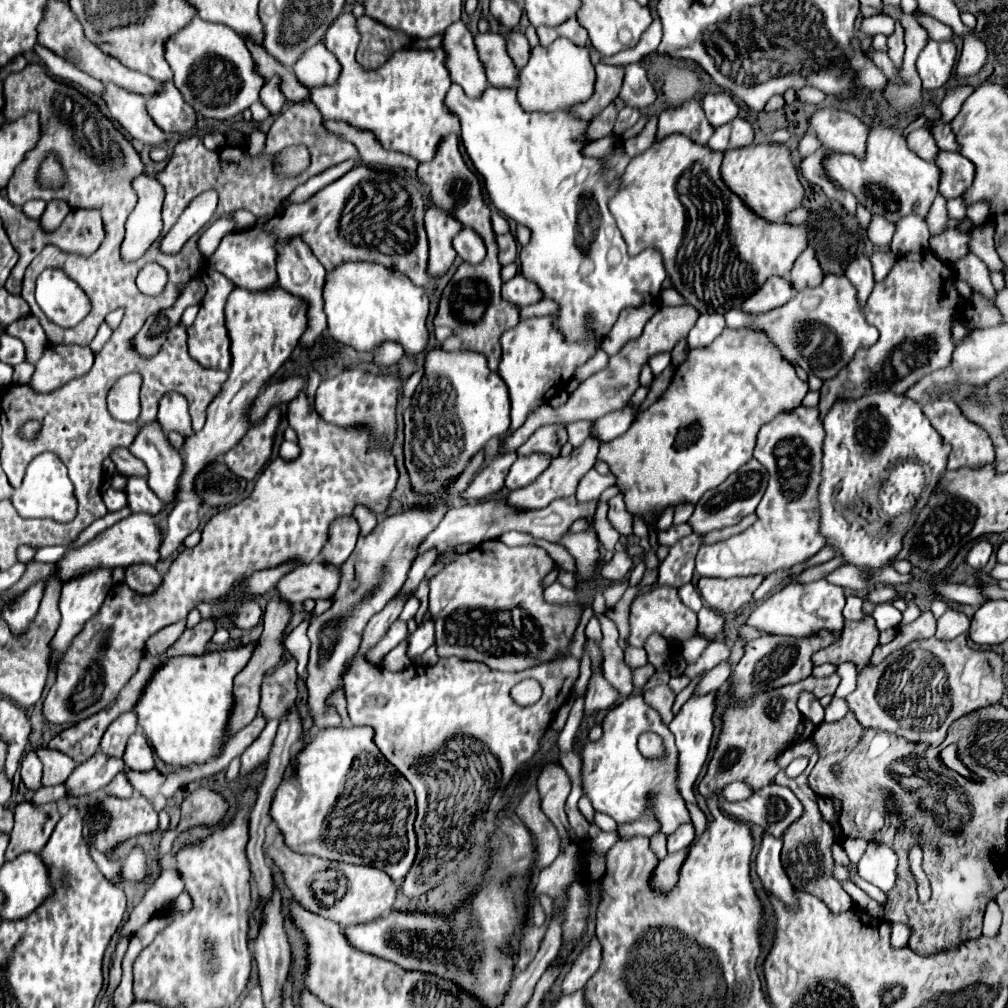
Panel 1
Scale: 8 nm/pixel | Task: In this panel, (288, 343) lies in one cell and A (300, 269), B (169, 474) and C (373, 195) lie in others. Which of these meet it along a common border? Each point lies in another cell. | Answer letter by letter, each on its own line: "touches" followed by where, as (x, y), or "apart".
A: touches (305, 312)
B: touches (181, 476)
C: touches (256, 293)

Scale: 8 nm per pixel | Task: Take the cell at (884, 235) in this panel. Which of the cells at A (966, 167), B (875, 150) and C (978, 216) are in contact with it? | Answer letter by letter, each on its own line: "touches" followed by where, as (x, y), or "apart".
A: apart
B: touches (884, 217)
C: apart

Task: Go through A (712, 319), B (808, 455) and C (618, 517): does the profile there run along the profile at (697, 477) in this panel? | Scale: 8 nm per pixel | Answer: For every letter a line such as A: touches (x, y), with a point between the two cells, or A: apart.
A: touches (711, 342)
B: touches (767, 422)
C: touches (624, 505)

